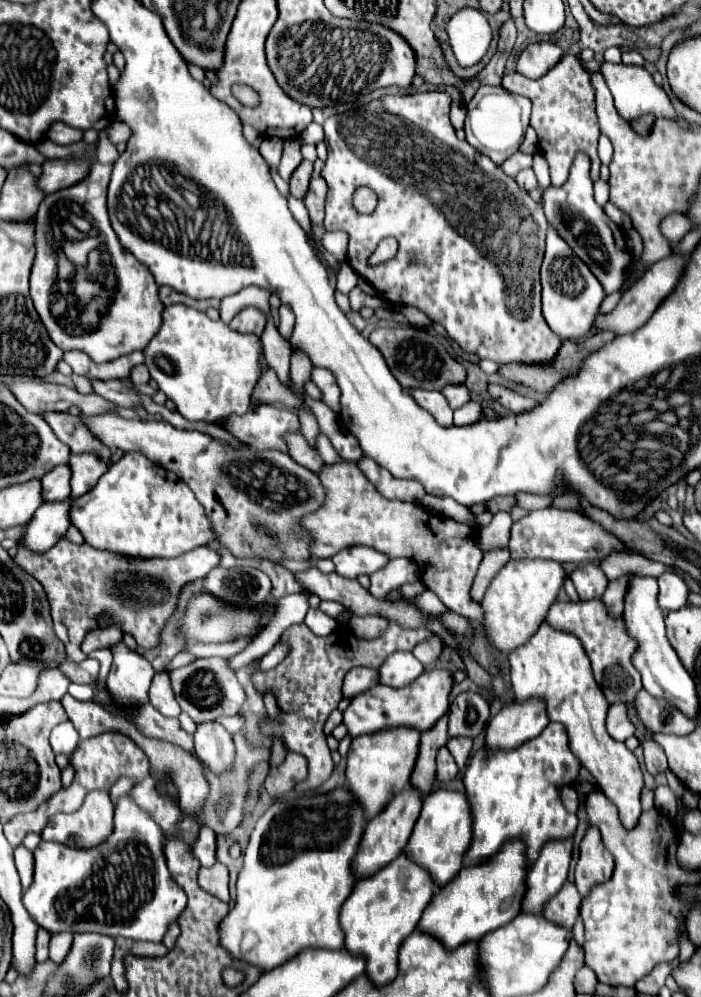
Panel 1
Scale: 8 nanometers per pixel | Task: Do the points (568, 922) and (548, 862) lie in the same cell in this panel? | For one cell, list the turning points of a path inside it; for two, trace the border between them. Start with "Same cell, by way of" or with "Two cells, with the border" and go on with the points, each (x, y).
Two cells, with the border (543, 915), (543, 908), (546, 906), (546, 903), (555, 897), (555, 894), (561, 890), (563, 884), (567, 881)

